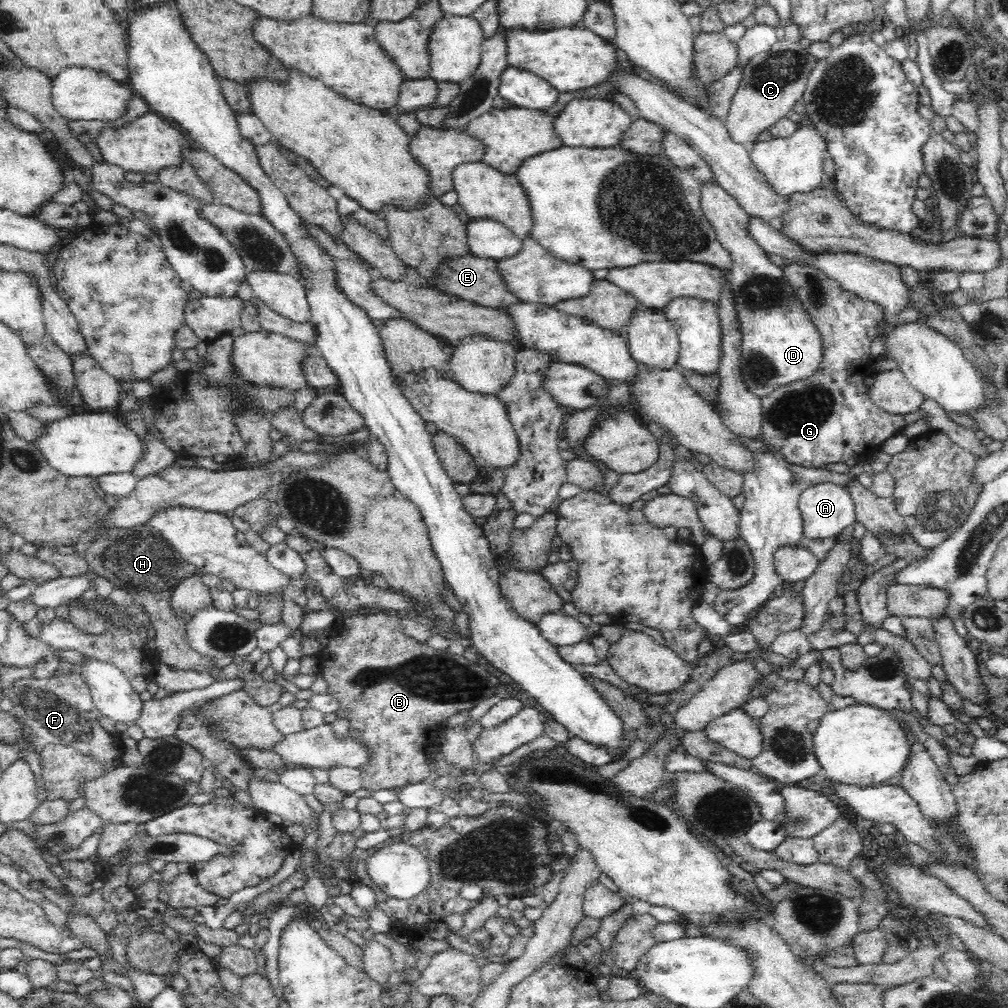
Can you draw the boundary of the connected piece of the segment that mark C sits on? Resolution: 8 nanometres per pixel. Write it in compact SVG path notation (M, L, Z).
M780 38L770 50L750 56L750 60L742 66L742 76L738 82L738 88L732 97L732 102L724 120L724 125L728 129L730 139L734 144L743 148L751 148L758 143L758 136L773 127L781 118L784 118L792 106L802 98L810 72L816 64L816 59L812 57L808 49L804 49L799 42L786 41Z

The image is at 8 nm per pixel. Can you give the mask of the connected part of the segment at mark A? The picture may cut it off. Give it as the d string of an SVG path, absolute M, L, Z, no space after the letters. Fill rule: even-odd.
M832 483L815 484L803 490L798 496L798 511L802 517L802 534L812 540L832 538L857 521L850 494L844 487Z

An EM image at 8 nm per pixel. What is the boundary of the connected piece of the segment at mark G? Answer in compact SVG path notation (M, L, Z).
M790 263L785 266L783 273L794 290L796 300L804 309L804 315L808 315L810 323L820 335L822 360L808 378L778 386L761 397L762 434L769 444L780 448L792 464L818 468L831 462L842 462L852 468L882 451L883 443L901 434L907 426L902 415L890 414L874 404L870 396L871 387L866 384L866 376L876 373L880 361L870 353L870 344L878 336L879 327L886 317L884 309L880 304L842 288L836 280L812 264Z

